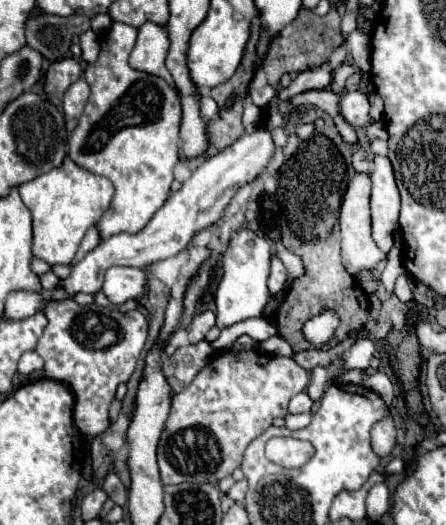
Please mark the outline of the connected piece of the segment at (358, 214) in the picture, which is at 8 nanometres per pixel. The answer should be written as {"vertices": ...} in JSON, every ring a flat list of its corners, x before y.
{"vertices":[[356,173,348,183,348,191,340,207,340,235,342,235,342,263,352,277,358,277,362,271,376,269,378,261,386,257,380,251,380,247,374,243,370,231,370,177,368,175]]}

